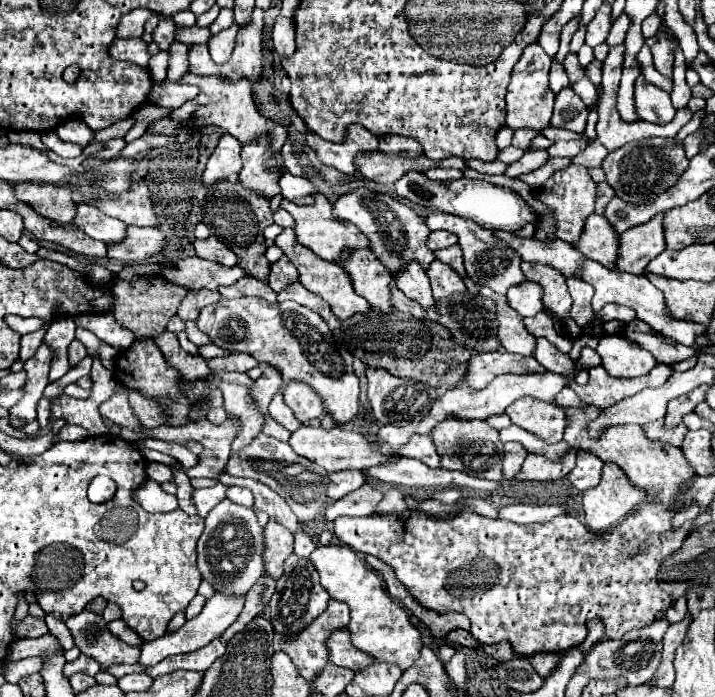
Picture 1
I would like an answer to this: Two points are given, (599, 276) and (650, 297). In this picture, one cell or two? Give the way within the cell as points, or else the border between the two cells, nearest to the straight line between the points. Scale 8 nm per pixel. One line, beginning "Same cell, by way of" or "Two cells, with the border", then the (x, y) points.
Same cell, by way of (624, 287)

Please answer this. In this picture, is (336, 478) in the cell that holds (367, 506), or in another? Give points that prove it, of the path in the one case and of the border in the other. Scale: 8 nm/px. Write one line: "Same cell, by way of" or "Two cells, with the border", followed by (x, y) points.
Two cells, with the border (335, 501), (336, 499), (341, 499), (345, 494), (349, 494), (349, 492), (357, 491), (361, 486), (363, 486), (363, 484), (365, 484), (366, 481)

